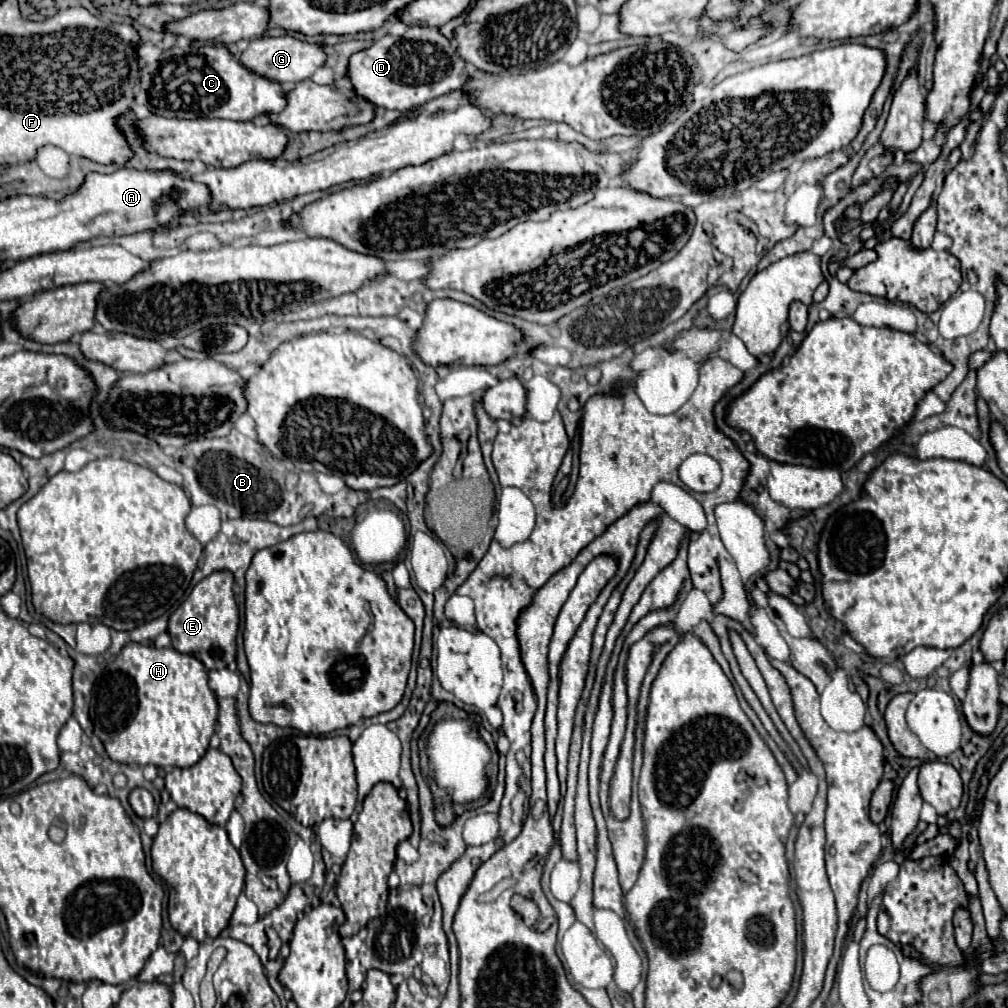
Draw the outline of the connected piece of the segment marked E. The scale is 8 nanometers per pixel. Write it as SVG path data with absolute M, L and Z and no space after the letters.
M213 572L203 578L189 598L169 616L169 636L173 640L173 648L195 656L205 664L207 670L221 670L235 662L235 638L239 628L239 608L233 596L235 576L231 572Z

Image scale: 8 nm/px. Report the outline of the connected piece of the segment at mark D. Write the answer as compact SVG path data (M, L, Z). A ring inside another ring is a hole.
M411 26L403 36L383 36L365 52L353 54L347 76L355 92L365 100L381 108L407 112L463 88L469 74L465 60L437 28Z

